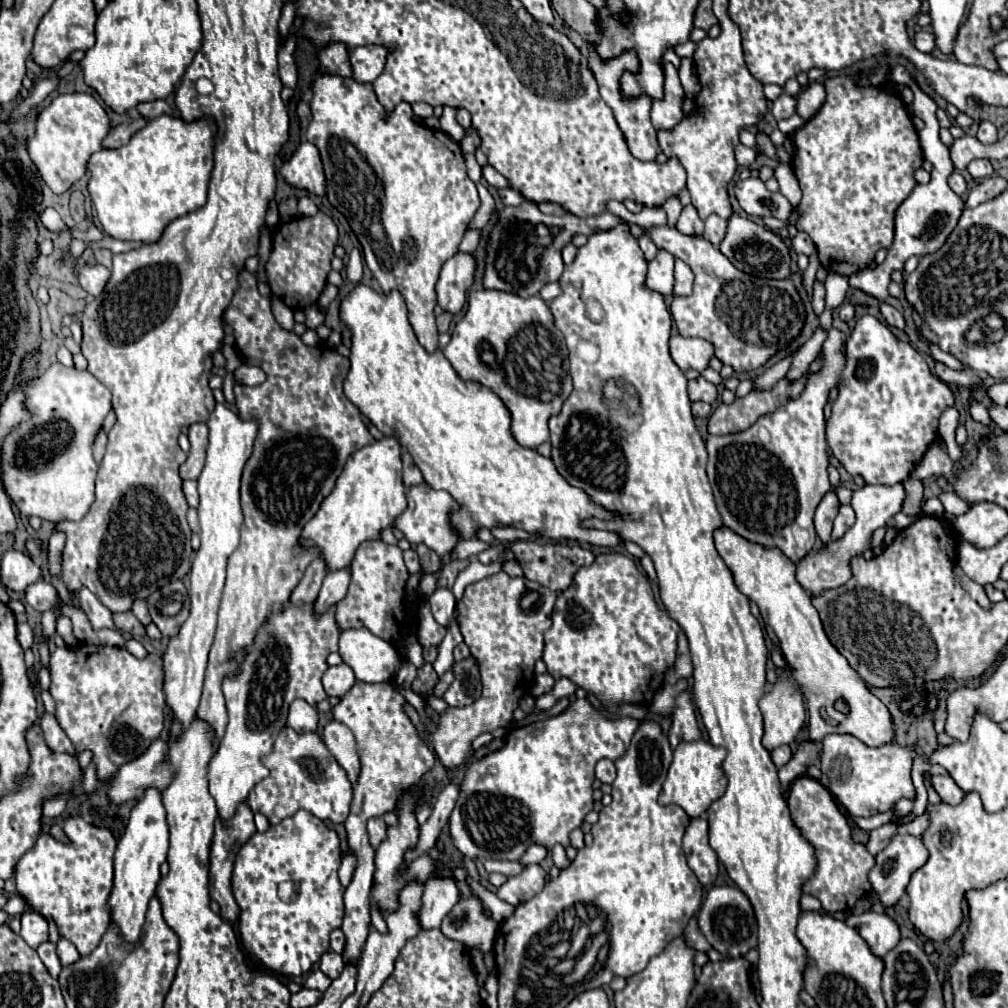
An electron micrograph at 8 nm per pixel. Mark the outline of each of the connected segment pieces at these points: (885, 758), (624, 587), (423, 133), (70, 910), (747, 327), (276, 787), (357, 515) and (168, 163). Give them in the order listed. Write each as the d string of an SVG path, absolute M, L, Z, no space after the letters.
M830 734L822 740L822 778L820 784L826 786L836 800L848 810L850 816L874 816L892 808L902 796L914 798L914 786L910 780L910 768L914 752L902 748L896 742L884 744L880 748L870 748L850 734Z
M600 554L592 566L588 568L580 568L574 576L574 582L568 590L560 592L558 594L558 600L556 600L556 606L554 606L554 614L552 614L552 628L544 634L544 640L546 640L546 648L544 648L544 656L542 660L546 662L548 666L548 674L552 678L570 678L576 686L596 694L604 704L650 704L652 702L652 696L654 692L662 686L662 680L664 680L664 674L668 670L668 666L674 662L676 658L676 634L678 634L678 622L674 622L670 618L670 614L662 608L658 608L658 604L654 602L654 594L652 594L652 588L650 588L650 580L636 568L636 564L624 556L624 554Z
M322 72L322 74L314 76L310 110L312 110L312 124L306 130L306 138L312 144L316 144L316 148L320 150L320 156L322 156L322 162L324 162L324 172L326 172L326 182L328 182L326 196L328 196L330 204L336 206L346 216L346 220L350 222L354 234L358 236L358 240L360 240L360 244L364 248L364 258L368 262L368 268L376 276L382 292L398 290L404 296L406 306L408 306L408 320L410 320L416 336L420 336L420 332L438 332L438 328L436 328L436 316L434 316L434 306L436 306L436 290L434 290L434 286L436 286L436 280L438 280L438 274L440 274L440 266L458 252L462 236L464 236L470 220L474 218L474 214L476 214L476 210L480 206L476 184L466 174L466 164L464 164L464 156L462 156L460 144L454 142L442 130L432 130L432 128L426 128L426 126L414 122L410 104L400 102L400 104L396 104L396 110L392 114L388 114L388 112L384 112L384 106L376 100L372 84L360 84L354 78L328 76L328 72Z
M80 816L66 818L64 832L70 844L62 844L50 834L40 834L36 846L20 858L14 878L18 894L22 894L38 914L44 918L50 916L60 936L68 938L84 956L98 946L110 924L108 892L112 892L112 852L116 850L116 838L108 828L88 824Z
M648 228L648 232L650 232L650 236L652 236L652 240L654 240L654 244L656 244L658 248L664 248L664 250L672 252L676 258L684 260L684 262L692 268L692 272L694 272L694 292L692 292L690 296L676 296L676 298L672 300L672 306L670 306L672 318L674 318L674 322L676 322L676 326L678 326L678 332L680 332L682 336L696 336L696 338L708 340L708 342L714 346L714 354L716 354L716 358L722 360L722 364L730 364L736 372L756 370L756 368L760 368L772 354L776 354L778 350L784 350L784 348L788 346L788 342L800 334L802 322L804 322L804 308L802 308L800 296L798 296L798 292L796 292L796 288L794 288L794 284L792 284L790 280L768 280L768 278L756 278L756 276L750 276L750 274L746 274L746 272L740 272L740 270L738 270L716 246L712 246L704 236L688 236L688 234L678 232L676 228Z
M284 726L272 752L262 756L262 764L270 770L270 776L252 788L246 804L252 812L262 812L270 824L278 824L280 820L296 814L300 808L334 824L348 818L352 784L316 732L294 732L290 726Z
M386 436L356 450L348 458L334 490L322 500L314 518L304 526L298 544L302 548L318 548L328 570L348 568L354 560L356 548L366 540L378 540L380 532L392 526L392 520L396 520L404 508L406 494L402 484L400 444L396 438Z
M164 114L150 120L128 144L114 150L104 148L94 152L88 160L88 192L104 232L118 240L142 240L150 244L162 236L168 222L204 206L210 172L214 168L214 128L210 118L184 122L180 116Z

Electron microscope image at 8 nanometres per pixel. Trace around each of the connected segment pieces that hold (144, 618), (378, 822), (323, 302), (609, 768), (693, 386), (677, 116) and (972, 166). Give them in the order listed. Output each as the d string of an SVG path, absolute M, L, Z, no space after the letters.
M136 600L136 604L132 604L132 612L134 616L146 626L150 624L150 616L148 616L148 608L146 608L146 600Z
M372 818L368 822L368 834L370 834L370 844L376 848L376 844L380 844L380 840L384 840L384 832L388 830L386 822L382 818Z
M326 284L320 298L318 299L317 305L320 309L325 309L329 306L329 304L335 300L339 295L338 287Z
M604 758L596 764L596 778L604 784L612 784L612 780L616 778L616 768L614 768L614 762Z
M698 376L688 382L688 396L690 396L690 400L704 400L704 402L712 404L718 398L718 390L712 382Z
M664 62L664 100L652 100L650 118L654 128L668 130L674 124L682 120L682 102L684 102L684 90L678 80L678 70Z
M972 160L968 164L968 172L974 178L986 178L986 176L992 176L994 174L994 168L992 168L990 160Z

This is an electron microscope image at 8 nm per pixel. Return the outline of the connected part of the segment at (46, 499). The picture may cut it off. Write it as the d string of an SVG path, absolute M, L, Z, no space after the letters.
M56 362L30 384L26 404L32 412L32 418L16 426L12 434L6 436L2 446L6 492L24 516L38 516L54 524L62 520L80 520L94 502L94 480L98 464L92 456L92 444L98 430L102 428L106 414L112 408L110 392L88 370L66 368Z

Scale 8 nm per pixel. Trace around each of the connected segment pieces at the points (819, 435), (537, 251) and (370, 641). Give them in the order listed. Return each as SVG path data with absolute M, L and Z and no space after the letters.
M830 328L822 346L824 366L808 378L806 390L774 414L762 416L744 432L708 436L708 478L714 490L722 522L750 542L778 546L790 560L798 562L816 546L814 510L832 488L828 482L828 444L824 438L824 404L830 388L838 386L844 368L840 346L846 336Z
M524 202L522 206L506 206L498 212L498 222L490 234L488 256L486 256L486 272L484 272L484 288L512 292L522 298L536 296L542 286L550 282L558 282L564 268L556 268L562 264L562 246L570 242L574 234L594 234L600 230L610 230L618 224L618 216L610 212L602 212L588 218L578 218L574 214L564 216L546 216L538 210L534 202Z
M366 628L344 630L338 646L338 654L342 656L344 664L354 670L356 680L368 684L394 678L402 664L396 648Z

